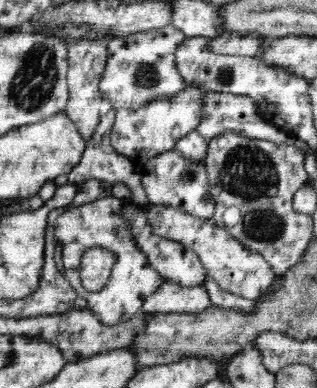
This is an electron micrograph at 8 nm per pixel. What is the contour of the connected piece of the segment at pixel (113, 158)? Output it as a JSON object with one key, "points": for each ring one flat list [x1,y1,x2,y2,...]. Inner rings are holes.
{"points":[[113,113,109,117,102,117,99,120,99,124,90,136,90,139,86,142,85,150,83,151,80,163,74,166,74,169,68,173,68,184,81,184,83,181,89,179,97,179,102,181,108,181,108,183,122,182,126,184,134,193,134,205,145,208,150,202,149,198,146,197,146,190,142,189,140,185,140,177,136,177,136,166,132,164,132,161,123,156,122,154,116,153,112,147,110,141,110,132,113,126,114,118]]}

